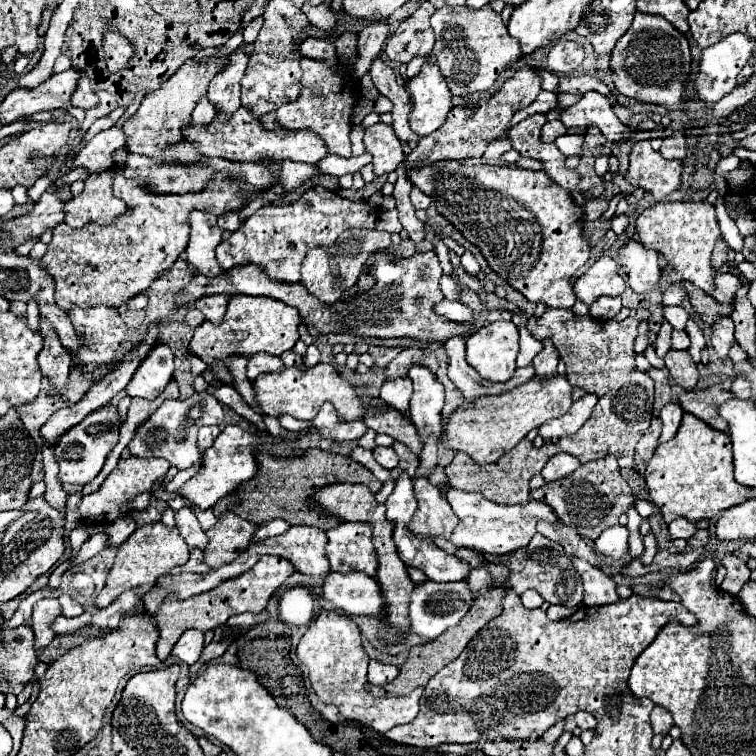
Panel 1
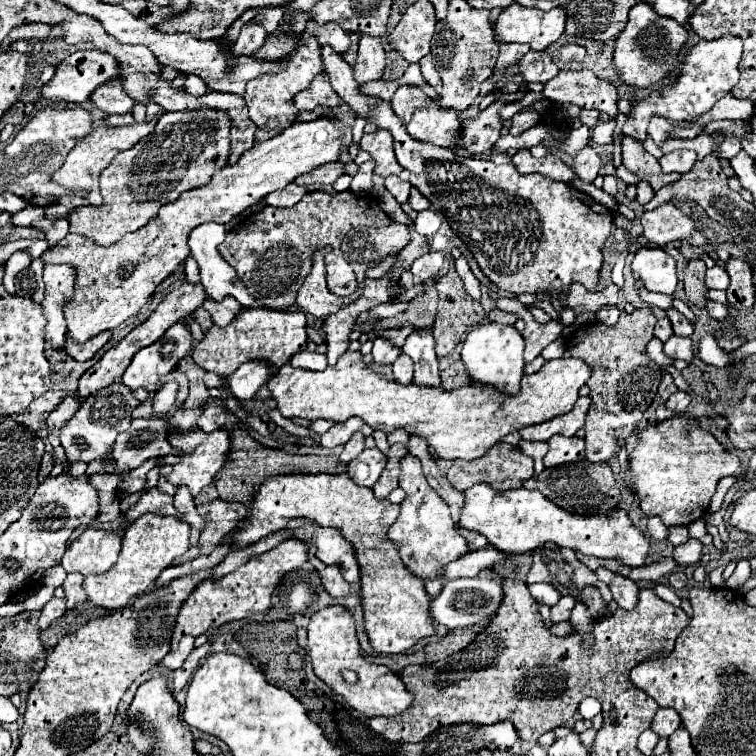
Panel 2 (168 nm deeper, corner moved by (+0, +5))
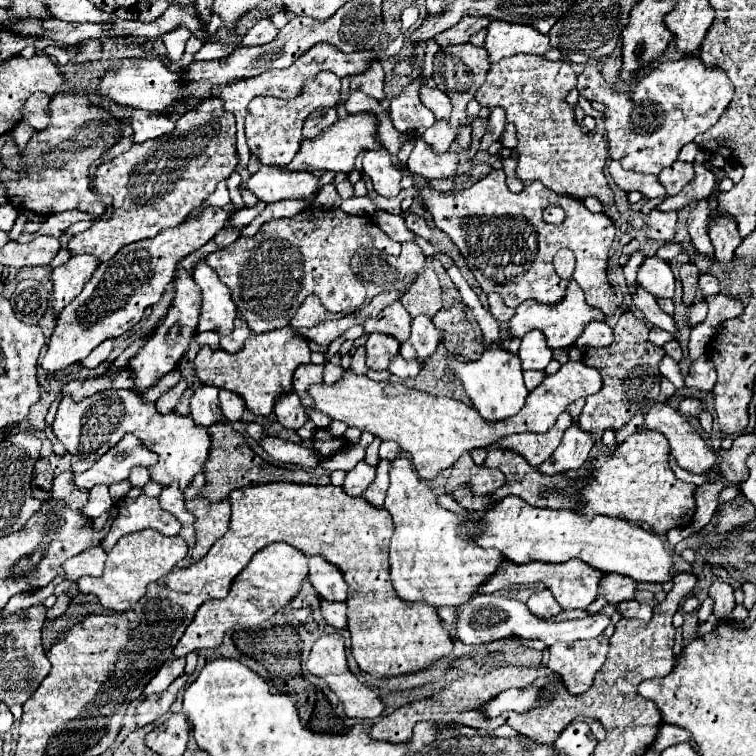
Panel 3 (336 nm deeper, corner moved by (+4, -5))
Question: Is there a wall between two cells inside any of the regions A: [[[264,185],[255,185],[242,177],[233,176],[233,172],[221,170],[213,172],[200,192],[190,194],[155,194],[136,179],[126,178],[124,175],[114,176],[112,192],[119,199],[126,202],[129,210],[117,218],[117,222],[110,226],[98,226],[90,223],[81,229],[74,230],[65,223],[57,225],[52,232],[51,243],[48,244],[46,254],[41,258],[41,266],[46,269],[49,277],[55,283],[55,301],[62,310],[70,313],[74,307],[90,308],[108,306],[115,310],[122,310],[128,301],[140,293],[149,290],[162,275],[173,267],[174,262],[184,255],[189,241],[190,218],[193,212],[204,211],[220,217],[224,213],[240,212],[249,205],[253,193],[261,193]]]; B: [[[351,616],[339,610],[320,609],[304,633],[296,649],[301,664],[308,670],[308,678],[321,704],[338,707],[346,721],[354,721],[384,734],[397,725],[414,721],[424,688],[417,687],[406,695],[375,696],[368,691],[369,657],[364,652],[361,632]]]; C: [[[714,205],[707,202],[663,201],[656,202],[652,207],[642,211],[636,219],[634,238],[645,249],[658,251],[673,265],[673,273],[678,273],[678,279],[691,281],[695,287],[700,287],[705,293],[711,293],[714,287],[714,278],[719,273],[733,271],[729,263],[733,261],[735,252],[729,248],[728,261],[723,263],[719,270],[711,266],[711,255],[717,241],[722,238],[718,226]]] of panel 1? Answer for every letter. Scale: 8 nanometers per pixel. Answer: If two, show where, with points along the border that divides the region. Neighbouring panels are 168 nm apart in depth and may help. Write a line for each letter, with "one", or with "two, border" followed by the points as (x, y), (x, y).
A: one
B: one
C: one

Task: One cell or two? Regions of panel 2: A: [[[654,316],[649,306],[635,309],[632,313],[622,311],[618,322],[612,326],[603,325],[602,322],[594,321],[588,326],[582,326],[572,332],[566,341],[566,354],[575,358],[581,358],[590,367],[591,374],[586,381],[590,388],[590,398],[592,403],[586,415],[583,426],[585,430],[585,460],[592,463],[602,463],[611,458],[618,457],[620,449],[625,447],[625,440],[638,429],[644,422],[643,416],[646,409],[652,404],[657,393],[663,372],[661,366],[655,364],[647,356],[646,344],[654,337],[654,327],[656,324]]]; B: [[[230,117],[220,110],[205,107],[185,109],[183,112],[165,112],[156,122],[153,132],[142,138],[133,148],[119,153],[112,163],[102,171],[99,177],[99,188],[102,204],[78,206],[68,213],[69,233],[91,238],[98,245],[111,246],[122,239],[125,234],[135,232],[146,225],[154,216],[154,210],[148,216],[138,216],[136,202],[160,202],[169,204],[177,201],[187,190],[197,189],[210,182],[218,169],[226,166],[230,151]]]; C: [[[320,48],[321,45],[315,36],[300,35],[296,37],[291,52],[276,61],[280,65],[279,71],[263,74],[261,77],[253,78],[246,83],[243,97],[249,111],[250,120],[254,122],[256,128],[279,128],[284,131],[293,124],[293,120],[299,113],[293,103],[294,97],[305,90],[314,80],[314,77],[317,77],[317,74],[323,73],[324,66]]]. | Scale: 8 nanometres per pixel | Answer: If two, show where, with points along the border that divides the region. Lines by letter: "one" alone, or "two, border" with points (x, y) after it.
A: one
B: one
C: one

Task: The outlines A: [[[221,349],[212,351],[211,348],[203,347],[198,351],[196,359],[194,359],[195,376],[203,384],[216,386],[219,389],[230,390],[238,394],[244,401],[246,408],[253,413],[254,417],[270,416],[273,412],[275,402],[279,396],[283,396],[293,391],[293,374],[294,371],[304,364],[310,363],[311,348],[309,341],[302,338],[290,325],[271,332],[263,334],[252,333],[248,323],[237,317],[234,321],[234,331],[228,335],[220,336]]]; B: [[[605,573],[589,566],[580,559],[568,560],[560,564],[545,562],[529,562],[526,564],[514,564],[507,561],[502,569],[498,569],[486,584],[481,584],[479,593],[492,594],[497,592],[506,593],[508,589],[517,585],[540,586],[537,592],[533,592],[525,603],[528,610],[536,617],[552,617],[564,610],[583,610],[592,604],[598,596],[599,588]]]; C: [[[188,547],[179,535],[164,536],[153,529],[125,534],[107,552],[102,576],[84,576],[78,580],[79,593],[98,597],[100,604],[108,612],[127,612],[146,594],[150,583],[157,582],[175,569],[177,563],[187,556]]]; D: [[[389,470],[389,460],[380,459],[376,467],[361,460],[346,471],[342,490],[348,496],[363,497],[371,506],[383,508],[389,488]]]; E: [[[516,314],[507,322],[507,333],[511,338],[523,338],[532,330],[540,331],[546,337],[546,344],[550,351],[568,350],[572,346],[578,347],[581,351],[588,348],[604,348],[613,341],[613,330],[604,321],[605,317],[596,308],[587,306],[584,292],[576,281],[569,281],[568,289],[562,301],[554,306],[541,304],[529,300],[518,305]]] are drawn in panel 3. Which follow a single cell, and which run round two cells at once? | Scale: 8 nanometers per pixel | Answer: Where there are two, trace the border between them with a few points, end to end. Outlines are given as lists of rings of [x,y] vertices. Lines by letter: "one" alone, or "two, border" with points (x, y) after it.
A: two, border (253, 333), (238, 351), (230, 353), (221, 349)
B: two, border (540, 588), (546, 588), (563, 608)
C: one
D: two, border (376, 467), (373, 480), (361, 493), (362, 496)
E: two, border (603, 321), (599, 319), (591, 320), (577, 336), (574, 345)

